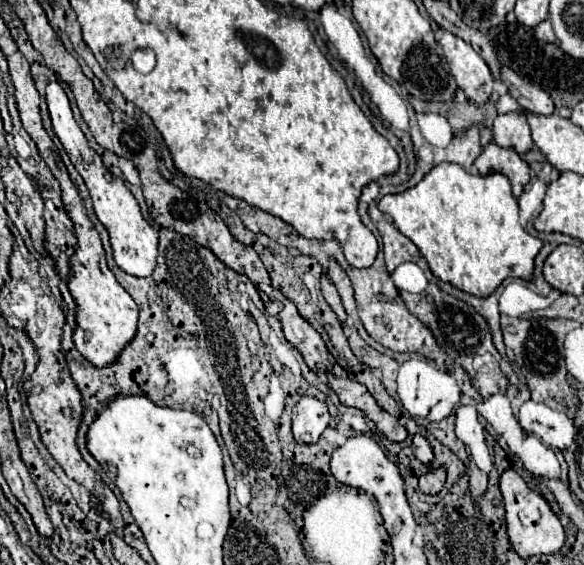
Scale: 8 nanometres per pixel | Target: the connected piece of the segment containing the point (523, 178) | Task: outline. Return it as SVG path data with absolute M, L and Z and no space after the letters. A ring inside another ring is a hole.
M496 143L486 145L474 165L482 175L486 175L486 171L498 171L506 175L512 183L512 193L516 199L520 199L524 187L530 181L530 167L520 159L520 155L512 149L502 149Z

